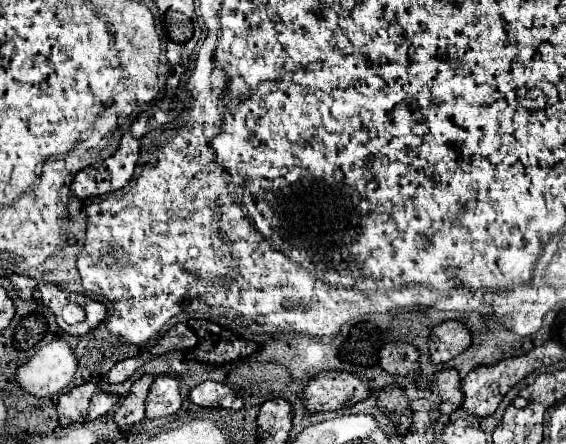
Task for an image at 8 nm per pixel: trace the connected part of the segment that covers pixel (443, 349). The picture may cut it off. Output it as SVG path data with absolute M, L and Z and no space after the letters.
M445 321L433 329L429 337L429 351L433 363L445 363L463 353L473 341L471 331L459 321Z

